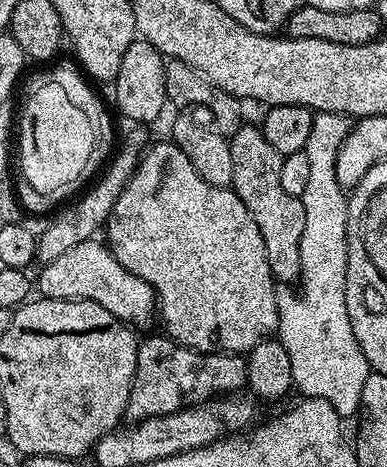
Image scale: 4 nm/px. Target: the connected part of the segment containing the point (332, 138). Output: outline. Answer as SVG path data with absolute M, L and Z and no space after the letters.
M318 111L310 118L304 151L311 161L311 181L307 181L307 189L300 195L307 217L299 243L301 292L296 295L289 285L278 290L275 332L283 349L287 349L287 357L291 357L294 388L301 390L302 396L327 401L342 417L358 414L363 381L371 373L367 357L359 349L359 341L355 341L345 296L349 201L346 188L336 177L336 159L350 130L350 116L338 111Z

